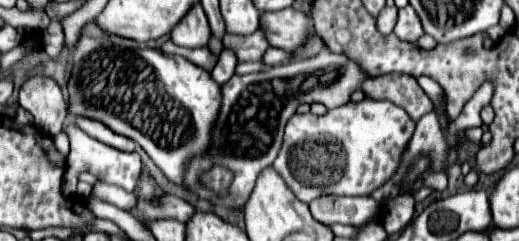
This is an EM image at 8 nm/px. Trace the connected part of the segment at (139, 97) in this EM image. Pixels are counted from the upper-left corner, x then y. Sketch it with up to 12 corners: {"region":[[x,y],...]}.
{"region":[[84,27],[70,115],[134,139],[174,185],[220,85],[184,57]]}

